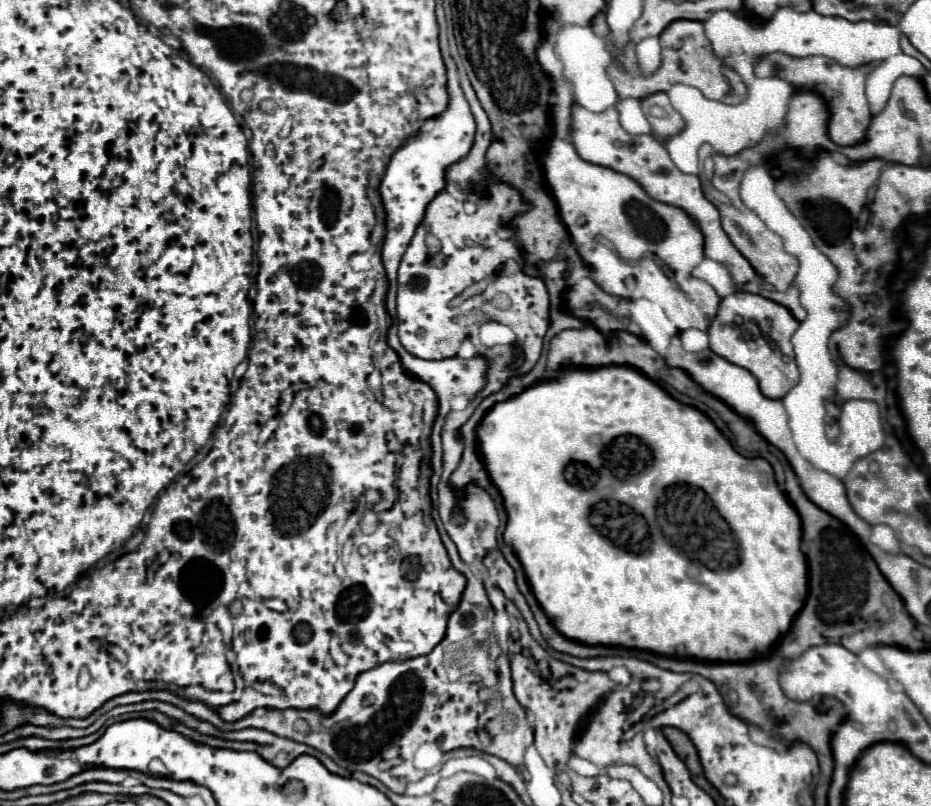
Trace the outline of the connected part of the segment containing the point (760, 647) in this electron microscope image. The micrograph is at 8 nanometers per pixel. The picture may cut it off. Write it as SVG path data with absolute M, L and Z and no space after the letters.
M633 367L563 371L553 381L537 383L513 399L497 403L483 417L477 437L483 463L491 475L491 481L503 495L509 517L503 533L505 543L515 549L533 595L537 597L545 615L567 639L585 645L621 645L631 649L647 649L667 657L739 663L767 655L777 639L789 631L795 615L801 611L805 603L803 599L807 597L807 559L801 551L801 519L789 505L787 497L779 491L771 465L761 457L741 457L721 435L721 431L717 445L717 427L705 413L675 401L641 371Z

